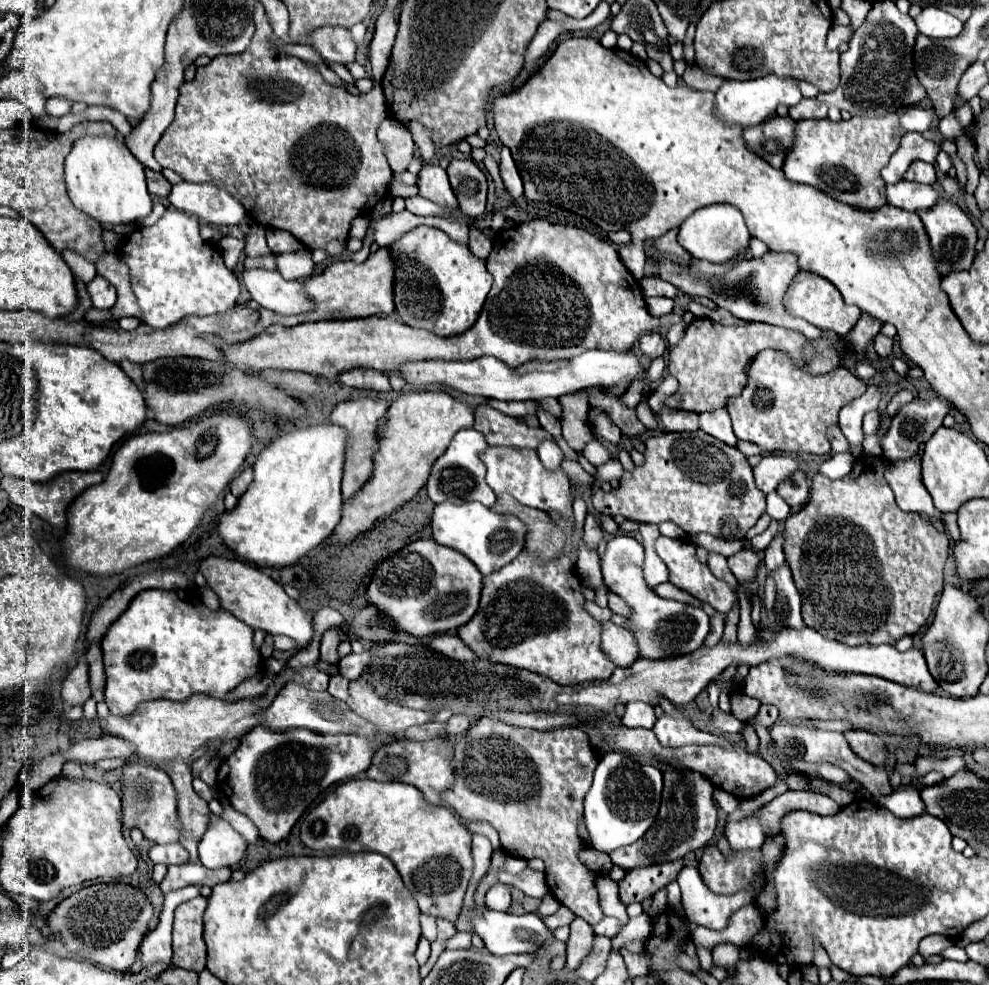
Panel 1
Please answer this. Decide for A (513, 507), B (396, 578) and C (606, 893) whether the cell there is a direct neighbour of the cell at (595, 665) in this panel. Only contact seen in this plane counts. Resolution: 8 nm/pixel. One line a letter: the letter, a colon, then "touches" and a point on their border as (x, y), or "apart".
A: touches (563, 542)
B: touches (478, 606)
C: apart

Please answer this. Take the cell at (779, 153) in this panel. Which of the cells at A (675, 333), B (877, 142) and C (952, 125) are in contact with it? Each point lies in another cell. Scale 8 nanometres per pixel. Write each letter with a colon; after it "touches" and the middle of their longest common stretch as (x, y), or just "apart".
A: apart
B: touches (793, 144)
C: apart

